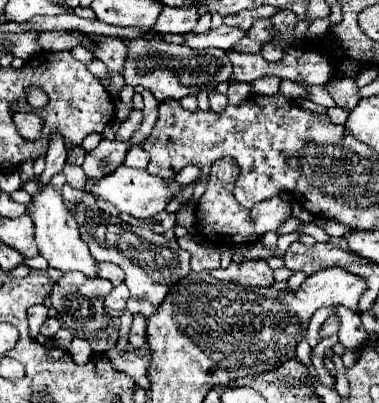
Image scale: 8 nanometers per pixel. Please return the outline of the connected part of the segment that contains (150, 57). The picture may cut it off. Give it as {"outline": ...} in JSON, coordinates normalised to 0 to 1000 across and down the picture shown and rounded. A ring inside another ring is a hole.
{"outline":[[[388,94],[346,99],[335,114],[335,154],[330,154],[330,203],[346,213],[372,208],[377,218],[398,223],[414,248],[472,248],[499,233],[551,228],[578,203],[599,203],[609,194],[609,149],[594,124],[583,119],[546,119],[546,124],[509,124],[488,109],[441,109]]]}

